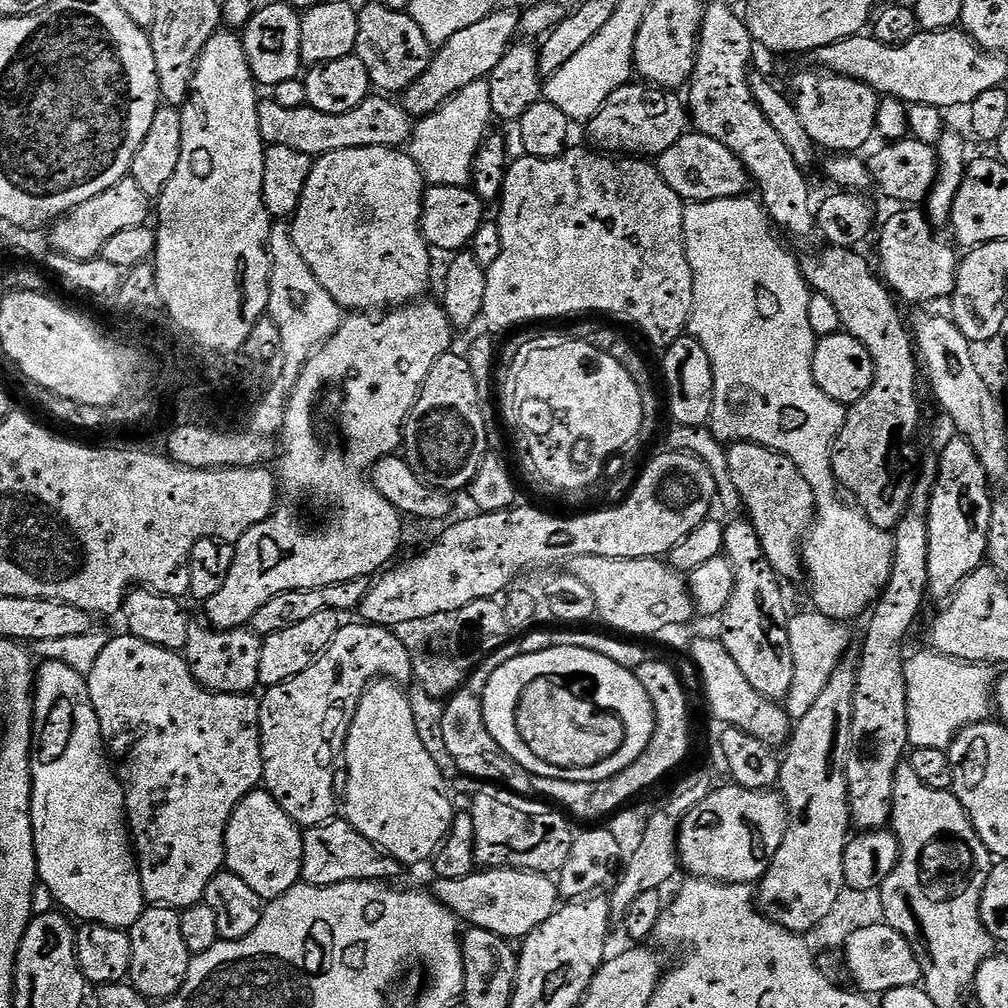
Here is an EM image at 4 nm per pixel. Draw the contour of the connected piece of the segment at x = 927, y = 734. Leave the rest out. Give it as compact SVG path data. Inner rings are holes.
M927 650L907 657L904 666L908 699L908 742L912 748L943 748L952 745L960 729L989 719L994 704L993 669L983 664L969 664Z

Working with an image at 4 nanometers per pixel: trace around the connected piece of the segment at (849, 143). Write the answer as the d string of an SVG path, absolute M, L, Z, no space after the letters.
M824 70L800 72L792 80L791 95L806 134L815 142L817 149L828 154L856 154L877 135L876 119L881 97L869 84L851 80L848 76L829 74Z

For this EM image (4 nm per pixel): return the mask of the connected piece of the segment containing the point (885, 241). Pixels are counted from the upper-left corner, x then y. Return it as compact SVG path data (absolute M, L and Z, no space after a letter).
M904 206L896 211L900 212L894 213L880 232L879 271L885 285L908 304L947 301L956 285L957 249L951 243L948 245L942 237L936 236L937 229L919 207Z

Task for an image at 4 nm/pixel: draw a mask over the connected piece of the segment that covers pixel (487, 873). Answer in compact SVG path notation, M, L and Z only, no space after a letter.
M486 868L473 870L466 878L437 879L434 895L465 925L490 930L509 942L523 941L546 918L550 918L562 897L557 881L547 872L521 868Z

